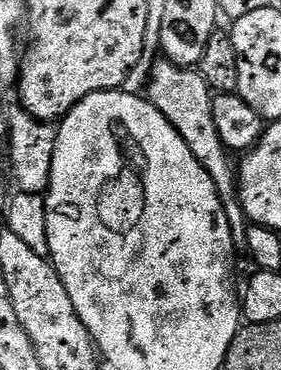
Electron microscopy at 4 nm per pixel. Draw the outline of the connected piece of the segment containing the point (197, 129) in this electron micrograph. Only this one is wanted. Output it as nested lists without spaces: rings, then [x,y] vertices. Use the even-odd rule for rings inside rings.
[[[166,60],[156,61],[147,77],[145,97],[171,122],[176,132],[185,140],[185,144],[197,156],[197,160],[209,172],[213,184],[218,190],[231,190],[231,183],[237,180],[229,151],[223,147],[221,136],[217,136],[217,124],[213,124],[213,92],[206,80],[199,75],[198,69],[183,69]]]

